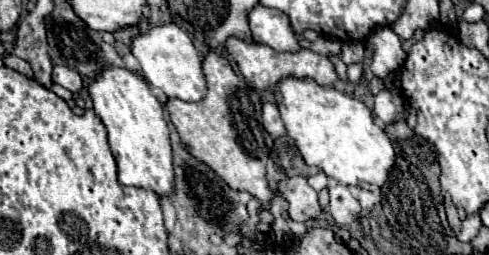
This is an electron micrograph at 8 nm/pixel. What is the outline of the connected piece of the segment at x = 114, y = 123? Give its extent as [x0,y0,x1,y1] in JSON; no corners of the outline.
[88,69,174,197]

